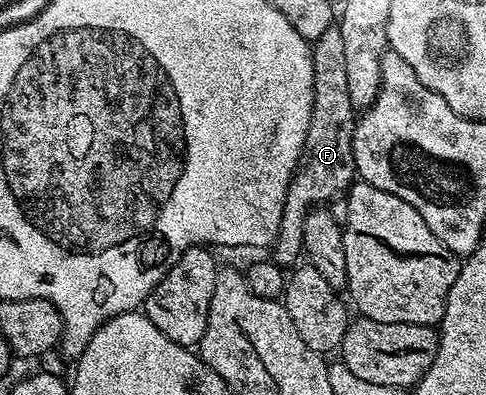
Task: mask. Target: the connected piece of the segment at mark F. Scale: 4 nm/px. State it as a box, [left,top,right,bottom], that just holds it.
[272,26,356,269]

